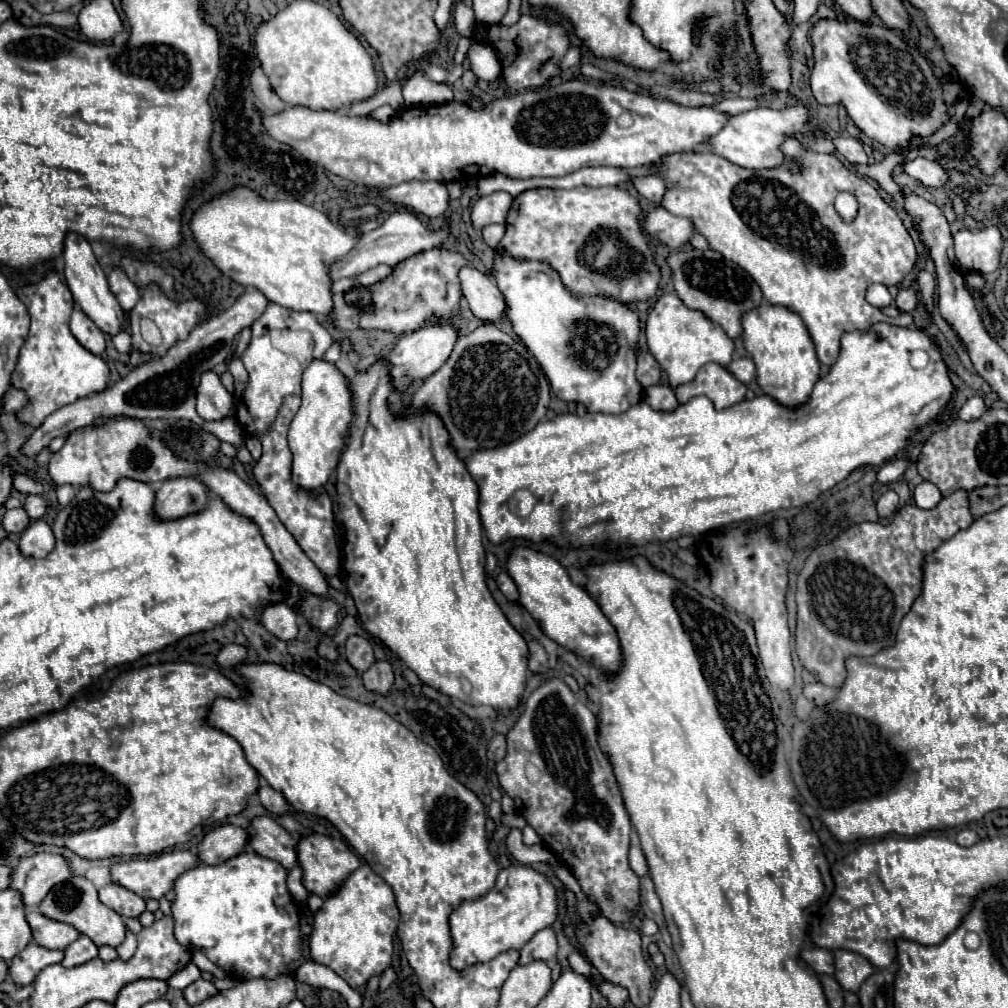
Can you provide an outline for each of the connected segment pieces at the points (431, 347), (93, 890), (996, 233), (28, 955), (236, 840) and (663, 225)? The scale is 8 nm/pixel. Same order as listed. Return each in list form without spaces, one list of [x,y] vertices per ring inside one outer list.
[[[435,323],[435,325],[429,325],[429,327],[403,335],[387,357],[391,363],[389,375],[391,375],[393,389],[397,393],[405,393],[415,381],[423,381],[431,373],[435,373],[449,359],[455,341],[457,341],[457,329],[449,323]]]
[[[73,875],[71,879],[55,885],[47,897],[39,903],[39,911],[49,917],[49,919],[55,919],[55,921],[61,921],[61,923],[69,923],[73,927],[79,929],[81,935],[87,935],[93,939],[93,943],[97,947],[101,945],[111,945],[111,947],[117,947],[123,939],[125,939],[125,925],[123,925],[123,919],[113,911],[109,909],[107,905],[103,905],[99,901],[99,895],[97,895],[97,887],[85,879],[85,877],[79,877],[79,875]]]
[[[989,225],[979,231],[961,229],[953,237],[959,269],[979,273],[993,273],[999,269],[1003,237],[997,225]]]
[[[31,941],[19,955],[11,959],[9,975],[17,985],[31,985],[39,975],[39,971],[61,961],[63,961],[63,951],[51,951]]]
[[[221,825],[205,835],[199,845],[199,859],[207,865],[221,865],[247,847],[247,831],[235,825]]]
[[[655,207],[645,219],[643,219],[643,229],[651,235],[661,239],[665,245],[671,249],[679,249],[683,245],[689,245],[691,237],[697,233],[695,225],[691,219],[671,215],[663,207]]]

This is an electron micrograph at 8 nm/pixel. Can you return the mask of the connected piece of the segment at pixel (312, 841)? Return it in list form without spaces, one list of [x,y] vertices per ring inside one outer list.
[[[323,835],[305,837],[297,847],[297,855],[299,855],[301,869],[305,873],[303,883],[305,883],[307,891],[319,895],[321,899],[327,899],[329,895],[333,895],[345,883],[345,879],[361,867],[361,859],[343,841],[323,837]]]

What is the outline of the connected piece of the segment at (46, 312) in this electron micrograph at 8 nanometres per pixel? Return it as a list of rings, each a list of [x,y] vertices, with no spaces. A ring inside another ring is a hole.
[[[51,271],[41,283],[27,285],[17,291],[17,297],[27,305],[31,315],[31,331],[21,347],[19,363],[11,375],[11,385],[27,393],[27,405],[15,413],[19,423],[39,427],[47,415],[59,407],[103,391],[109,383],[107,363],[87,351],[69,331],[69,315],[73,311],[73,297],[69,287]]]

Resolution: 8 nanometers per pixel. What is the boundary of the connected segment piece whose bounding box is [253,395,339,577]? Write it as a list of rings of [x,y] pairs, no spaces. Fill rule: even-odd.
[[[291,395],[283,399],[275,421],[261,435],[263,455],[253,465],[253,475],[261,487],[261,495],[275,509],[277,517],[287,527],[287,531],[295,537],[303,553],[319,567],[319,571],[325,577],[331,577],[339,573],[339,553],[337,553],[337,541],[335,541],[335,529],[333,529],[333,523],[335,523],[333,501],[327,493],[311,493],[291,481],[291,451],[287,447],[287,429],[293,415],[299,411],[299,407],[301,407],[301,397]]]

